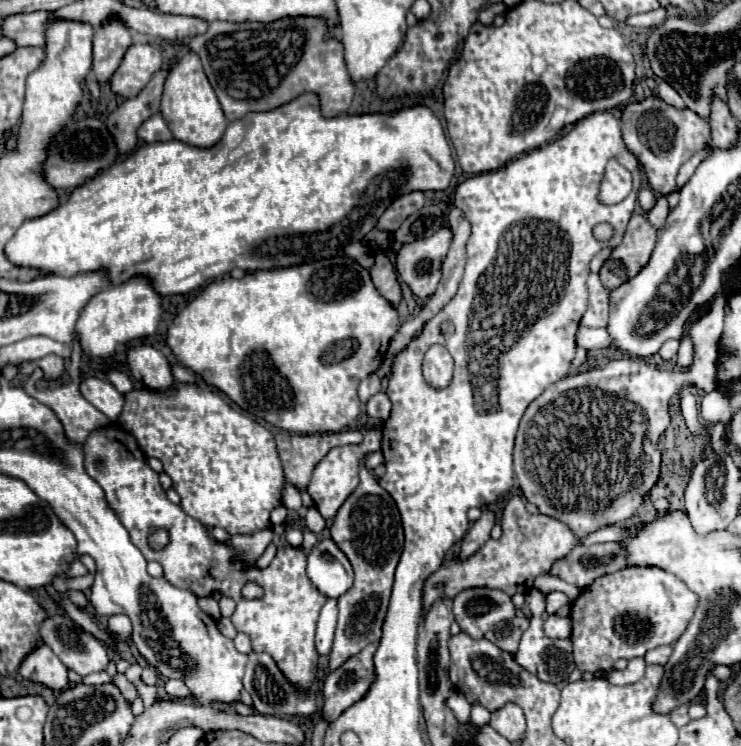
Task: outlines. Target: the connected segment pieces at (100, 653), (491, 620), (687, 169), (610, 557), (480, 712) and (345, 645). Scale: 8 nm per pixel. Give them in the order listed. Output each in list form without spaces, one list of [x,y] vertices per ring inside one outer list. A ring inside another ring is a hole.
[[[66,614],[48,616],[40,626],[44,644],[76,674],[86,676],[98,670],[106,670],[110,658],[108,650],[90,632],[84,632]]]
[[[470,588],[454,598],[452,612],[464,634],[482,638],[494,624],[512,618],[516,608],[510,596],[500,590]]]
[[[708,150],[698,152],[694,158],[690,158],[690,160],[680,168],[680,174],[678,174],[678,188],[680,188],[680,186],[684,186],[684,184],[690,180],[690,176],[692,176],[692,174],[694,174],[694,170],[698,168],[698,164],[704,160],[704,156],[708,156]]]
[[[618,542],[576,546],[568,556],[560,558],[552,566],[552,574],[562,580],[576,584],[578,588],[588,588],[598,576],[612,574],[626,566],[626,552]]]
[[[474,704],[474,706],[472,706],[472,722],[474,722],[476,726],[486,726],[488,720],[490,720],[490,712],[488,712],[484,706]]]
[[[374,452],[366,458],[364,466],[360,468],[358,488],[340,506],[330,526],[332,540],[346,554],[346,558],[354,568],[354,586],[338,598],[338,626],[330,652],[328,670],[340,668],[350,656],[358,654],[366,644],[380,640],[382,622],[386,616],[386,608],[394,584],[394,570],[398,566],[404,546],[402,522],[396,502],[378,484],[378,480],[372,474],[372,470],[378,464],[382,464],[380,452]]]

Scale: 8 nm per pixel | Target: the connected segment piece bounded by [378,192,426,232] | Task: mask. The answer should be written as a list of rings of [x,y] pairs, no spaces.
[[[410,192],[400,196],[398,200],[394,200],[388,210],[382,214],[382,218],[378,220],[378,228],[386,230],[386,232],[394,232],[400,228],[400,224],[414,212],[418,212],[424,206],[426,198],[424,192]]]

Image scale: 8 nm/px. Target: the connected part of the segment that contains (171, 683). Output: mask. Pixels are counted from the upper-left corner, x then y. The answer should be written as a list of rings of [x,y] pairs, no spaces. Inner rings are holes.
[[[168,680],[166,682],[166,692],[172,698],[190,698],[192,692],[188,692],[188,686],[182,680]]]

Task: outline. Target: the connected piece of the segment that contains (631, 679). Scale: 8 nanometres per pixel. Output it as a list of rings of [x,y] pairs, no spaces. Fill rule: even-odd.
[[[632,658],[626,666],[626,670],[610,670],[608,674],[608,682],[612,684],[634,684],[644,676],[646,670],[646,662],[644,658]]]

